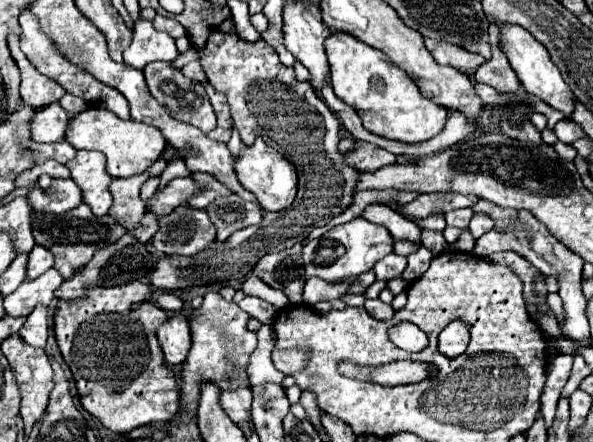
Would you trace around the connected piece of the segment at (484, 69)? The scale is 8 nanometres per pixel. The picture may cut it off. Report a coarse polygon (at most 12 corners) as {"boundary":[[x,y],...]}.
{"boundary":[[499,25],[489,27],[491,61],[477,69],[477,83],[515,93],[519,79],[501,51]]}

